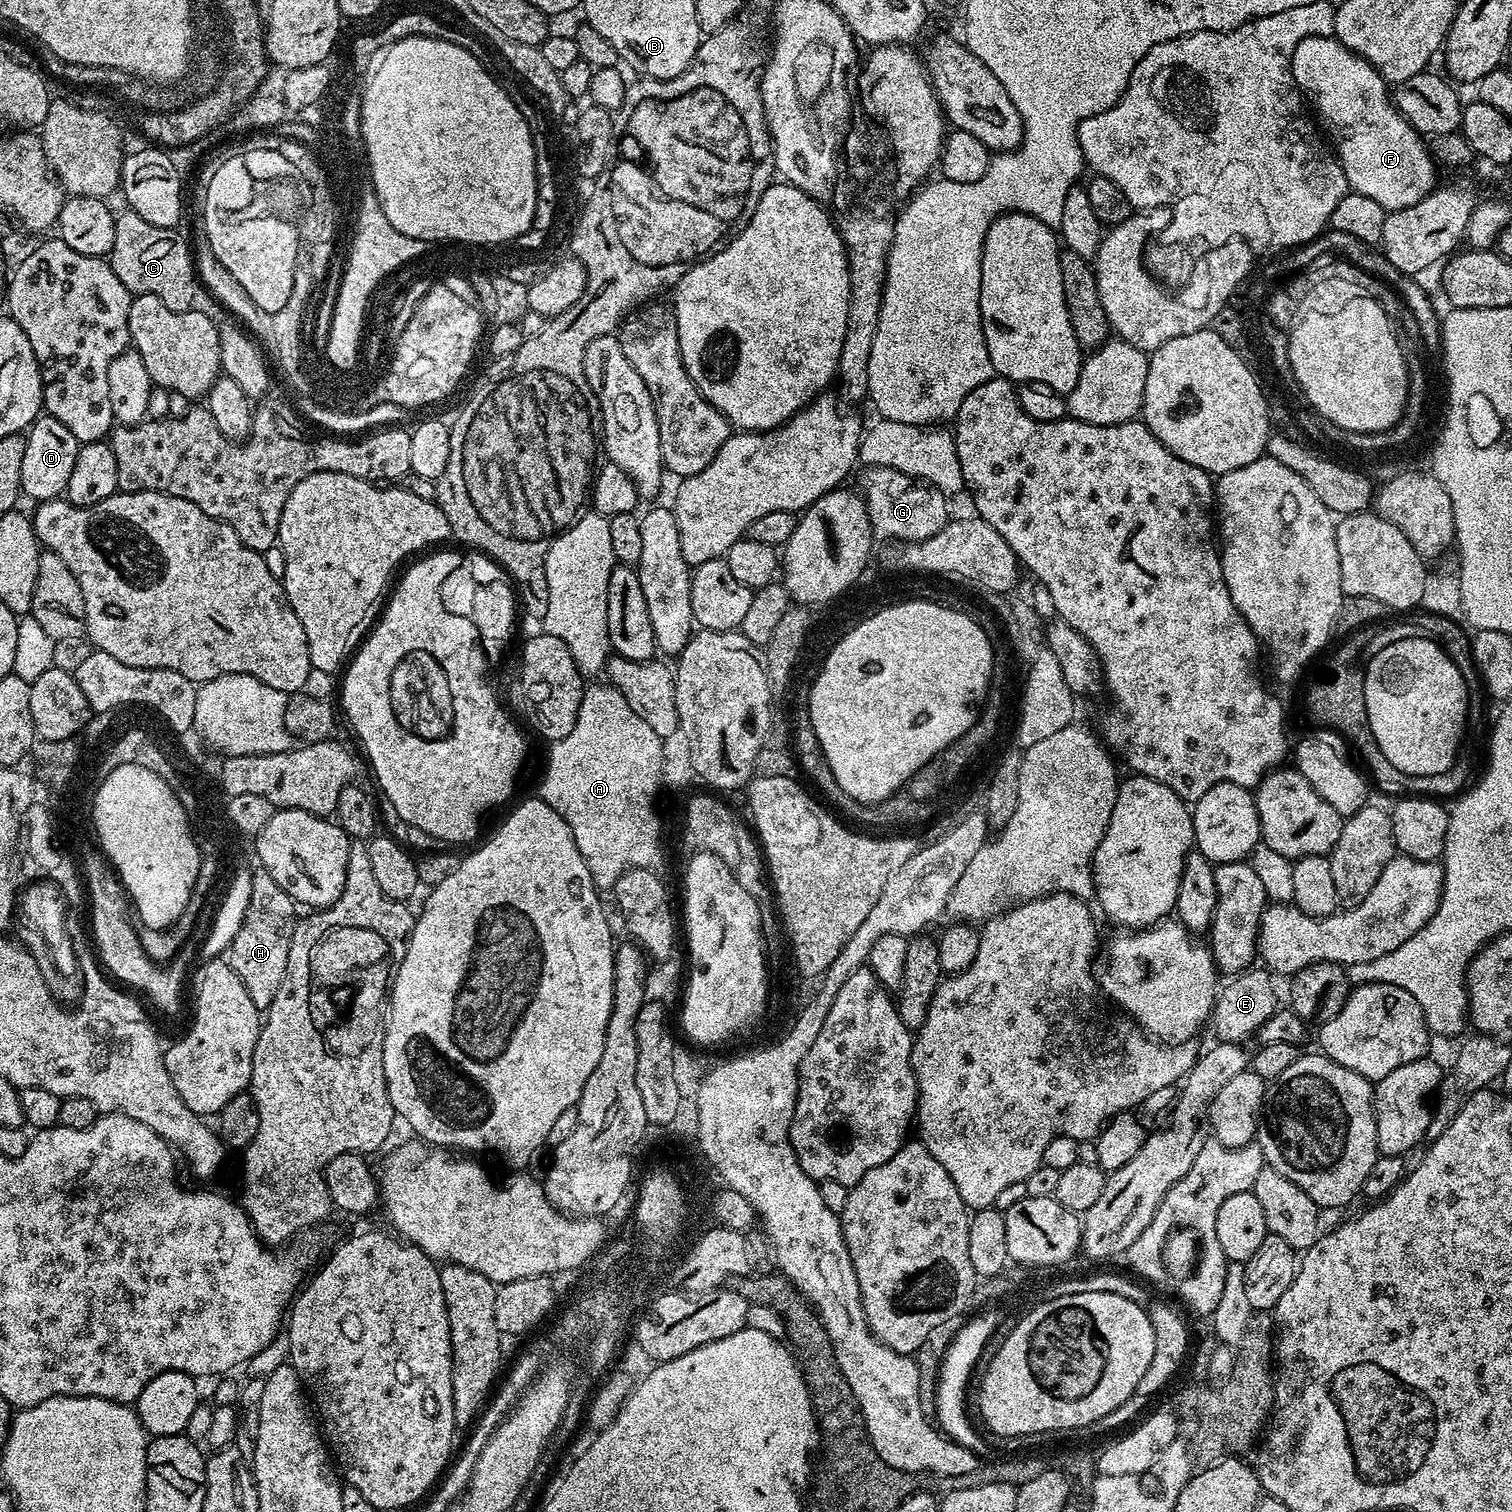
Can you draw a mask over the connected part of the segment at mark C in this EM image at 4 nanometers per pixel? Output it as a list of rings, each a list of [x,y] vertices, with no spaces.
[[[125,210],[116,216],[114,246],[110,263],[118,282],[137,296],[154,294],[165,306],[175,312],[193,311],[198,279],[193,263],[193,249],[189,241],[179,236],[176,228],[163,228],[146,222],[138,213]]]

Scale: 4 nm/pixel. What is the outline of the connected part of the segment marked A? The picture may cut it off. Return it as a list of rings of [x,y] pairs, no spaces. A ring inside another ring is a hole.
[[[602,682],[602,684],[592,684],[585,687],[583,700],[579,704],[578,718],[575,719],[575,724],[570,734],[566,738],[553,741],[550,745],[550,752],[546,760],[546,768],[540,782],[539,799],[544,800],[551,808],[560,814],[563,820],[570,826],[571,833],[574,834],[575,842],[578,845],[579,853],[586,861],[586,868],[590,870],[591,878],[595,882],[599,891],[611,891],[623,872],[632,868],[650,869],[652,871],[661,871],[662,866],[662,824],[656,812],[655,804],[658,802],[658,797],[654,794],[656,788],[656,780],[658,780],[658,760],[660,760],[660,748],[662,739],[657,736],[656,732],[648,726],[648,723],[641,720],[636,714],[636,711],[630,707],[626,698],[613,685]]]

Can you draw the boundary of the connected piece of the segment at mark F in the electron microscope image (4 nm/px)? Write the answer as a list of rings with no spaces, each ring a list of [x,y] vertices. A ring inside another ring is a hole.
[[[1335,35],[1311,36],[1302,38],[1302,42],[1294,46],[1292,77],[1314,116],[1316,111],[1315,119],[1323,135],[1330,141],[1351,191],[1366,194],[1366,198],[1378,202],[1378,206],[1382,206],[1388,212],[1397,212],[1406,206],[1414,206],[1414,202],[1426,198],[1434,191],[1438,184],[1436,181],[1438,164],[1433,159],[1429,145],[1425,137],[1416,132],[1414,126],[1406,122],[1406,118],[1402,118],[1402,114],[1392,102],[1388,81],[1381,78],[1378,70],[1370,66],[1370,62],[1342,46],[1342,42],[1338,42]]]

